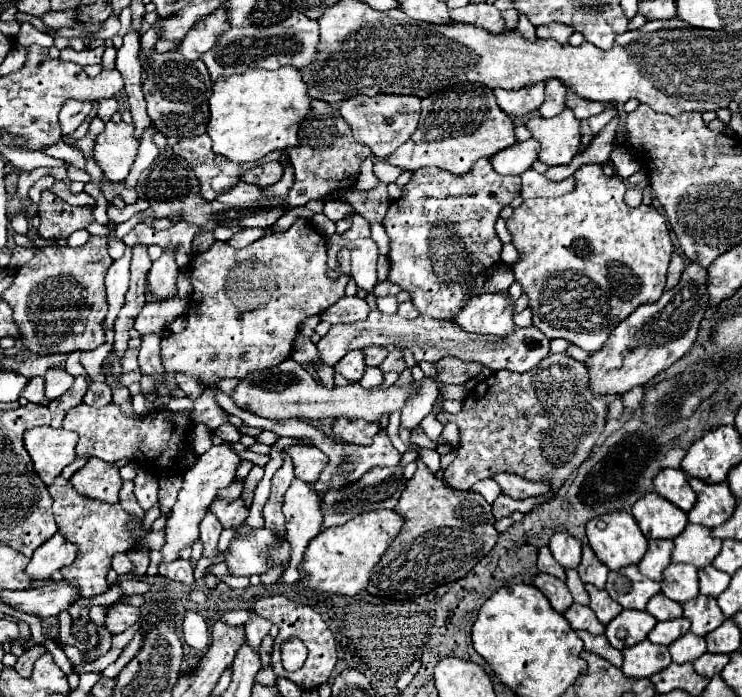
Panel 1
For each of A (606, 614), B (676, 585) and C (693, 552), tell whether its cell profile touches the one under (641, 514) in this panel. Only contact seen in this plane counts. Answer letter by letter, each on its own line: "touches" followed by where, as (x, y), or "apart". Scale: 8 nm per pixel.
A: apart
B: apart
C: touches (681, 531)

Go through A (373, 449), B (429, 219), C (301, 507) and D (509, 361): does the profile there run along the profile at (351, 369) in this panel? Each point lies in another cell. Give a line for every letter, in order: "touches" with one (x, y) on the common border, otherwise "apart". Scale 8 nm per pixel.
A: apart
B: apart
C: apart
D: touches (347, 353)

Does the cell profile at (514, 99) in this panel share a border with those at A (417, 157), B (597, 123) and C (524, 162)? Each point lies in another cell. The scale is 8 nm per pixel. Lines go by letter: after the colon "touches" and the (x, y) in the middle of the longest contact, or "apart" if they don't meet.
A: touches (498, 104)
B: apart
C: apart

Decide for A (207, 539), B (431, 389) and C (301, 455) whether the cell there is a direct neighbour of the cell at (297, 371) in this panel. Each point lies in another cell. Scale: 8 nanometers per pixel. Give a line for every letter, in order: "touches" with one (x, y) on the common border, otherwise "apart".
A: apart
B: touches (412, 396)
C: apart

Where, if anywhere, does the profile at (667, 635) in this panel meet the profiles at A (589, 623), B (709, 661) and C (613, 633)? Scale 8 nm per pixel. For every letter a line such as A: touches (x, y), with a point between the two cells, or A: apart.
A: apart
B: apart
C: touches (651, 629)

